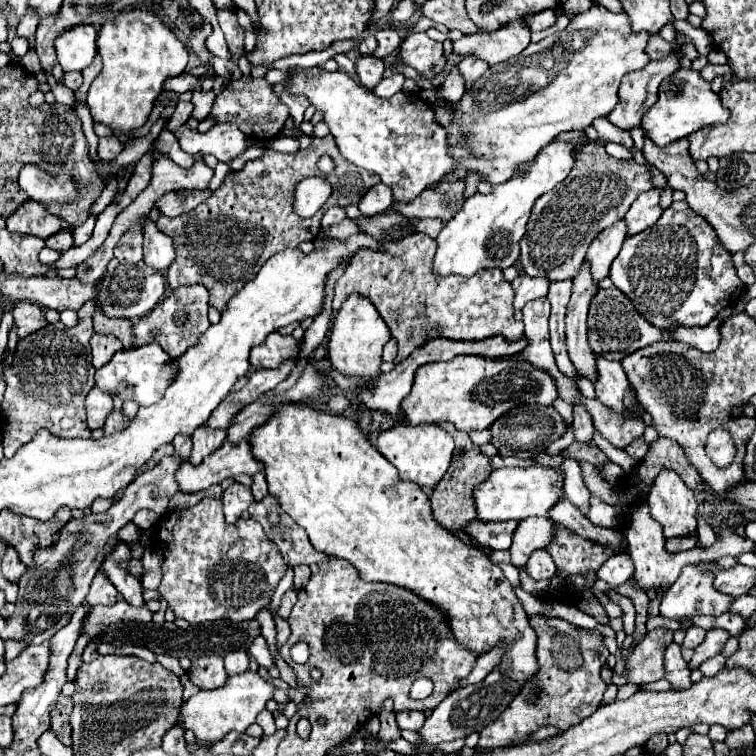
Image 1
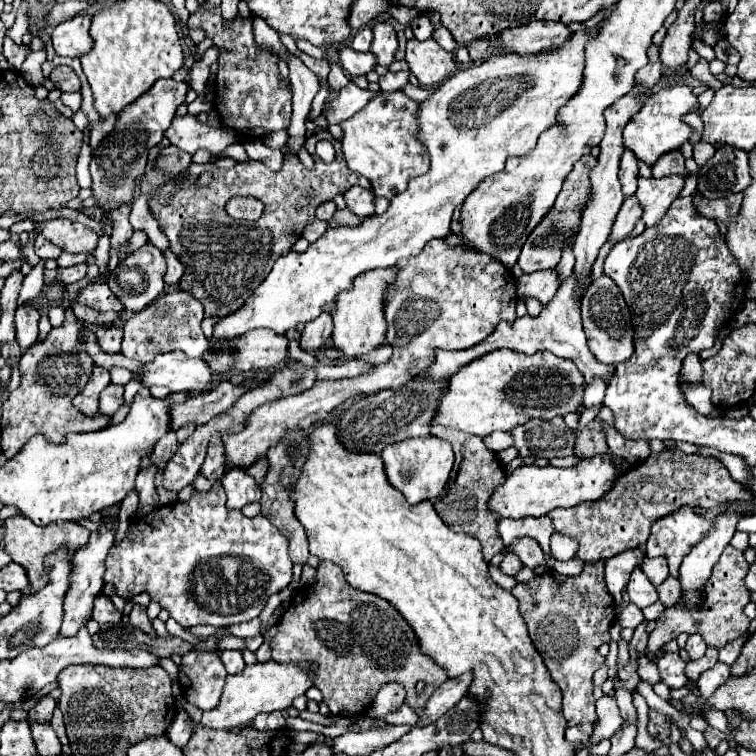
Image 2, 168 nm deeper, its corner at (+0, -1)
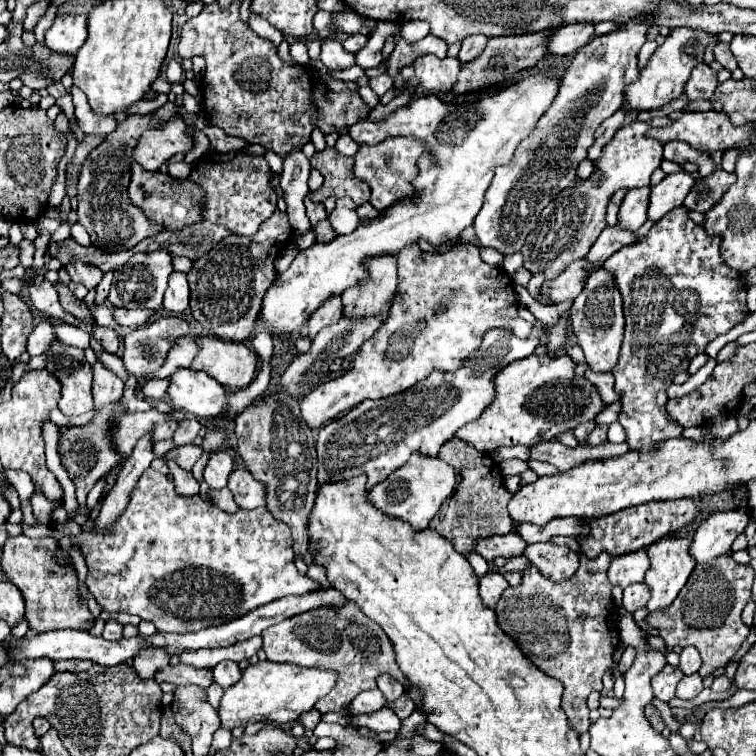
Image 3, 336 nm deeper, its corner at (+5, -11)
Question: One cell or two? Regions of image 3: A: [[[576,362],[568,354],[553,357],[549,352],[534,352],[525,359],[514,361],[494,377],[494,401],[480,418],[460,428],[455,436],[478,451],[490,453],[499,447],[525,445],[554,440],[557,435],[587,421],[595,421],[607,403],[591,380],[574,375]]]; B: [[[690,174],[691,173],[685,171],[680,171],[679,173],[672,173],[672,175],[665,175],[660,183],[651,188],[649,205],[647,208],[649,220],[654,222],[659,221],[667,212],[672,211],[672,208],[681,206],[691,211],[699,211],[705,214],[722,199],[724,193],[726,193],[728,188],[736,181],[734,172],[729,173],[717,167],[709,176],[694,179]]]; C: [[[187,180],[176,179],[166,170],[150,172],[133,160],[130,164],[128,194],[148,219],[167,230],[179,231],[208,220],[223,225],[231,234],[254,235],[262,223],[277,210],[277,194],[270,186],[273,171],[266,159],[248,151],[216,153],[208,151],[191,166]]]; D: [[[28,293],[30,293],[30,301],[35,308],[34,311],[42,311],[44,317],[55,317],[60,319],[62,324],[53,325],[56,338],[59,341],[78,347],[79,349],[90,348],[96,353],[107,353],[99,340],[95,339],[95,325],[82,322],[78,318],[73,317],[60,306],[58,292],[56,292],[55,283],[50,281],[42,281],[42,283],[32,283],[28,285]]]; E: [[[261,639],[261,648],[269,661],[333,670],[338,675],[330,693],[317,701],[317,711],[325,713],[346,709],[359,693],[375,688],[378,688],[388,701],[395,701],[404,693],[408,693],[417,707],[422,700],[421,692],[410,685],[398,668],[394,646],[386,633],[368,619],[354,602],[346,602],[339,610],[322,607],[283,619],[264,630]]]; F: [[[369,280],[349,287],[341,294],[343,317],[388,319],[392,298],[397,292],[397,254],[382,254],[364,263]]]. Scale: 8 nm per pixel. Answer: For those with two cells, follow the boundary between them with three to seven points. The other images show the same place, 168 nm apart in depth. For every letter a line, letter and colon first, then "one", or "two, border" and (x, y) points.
A: one
B: two, border (695, 179), (694, 184), (683, 199), (683, 205)
C: two, border (187, 180), (194, 182), (201, 188), (202, 198), (200, 203), (203, 219)
D: two, border (63, 323), (66, 322), (83, 330), (88, 335), (91, 346)
E: two, border (377, 687), (375, 679), (380, 674), (387, 673), (402, 684), (405, 692)
F: one

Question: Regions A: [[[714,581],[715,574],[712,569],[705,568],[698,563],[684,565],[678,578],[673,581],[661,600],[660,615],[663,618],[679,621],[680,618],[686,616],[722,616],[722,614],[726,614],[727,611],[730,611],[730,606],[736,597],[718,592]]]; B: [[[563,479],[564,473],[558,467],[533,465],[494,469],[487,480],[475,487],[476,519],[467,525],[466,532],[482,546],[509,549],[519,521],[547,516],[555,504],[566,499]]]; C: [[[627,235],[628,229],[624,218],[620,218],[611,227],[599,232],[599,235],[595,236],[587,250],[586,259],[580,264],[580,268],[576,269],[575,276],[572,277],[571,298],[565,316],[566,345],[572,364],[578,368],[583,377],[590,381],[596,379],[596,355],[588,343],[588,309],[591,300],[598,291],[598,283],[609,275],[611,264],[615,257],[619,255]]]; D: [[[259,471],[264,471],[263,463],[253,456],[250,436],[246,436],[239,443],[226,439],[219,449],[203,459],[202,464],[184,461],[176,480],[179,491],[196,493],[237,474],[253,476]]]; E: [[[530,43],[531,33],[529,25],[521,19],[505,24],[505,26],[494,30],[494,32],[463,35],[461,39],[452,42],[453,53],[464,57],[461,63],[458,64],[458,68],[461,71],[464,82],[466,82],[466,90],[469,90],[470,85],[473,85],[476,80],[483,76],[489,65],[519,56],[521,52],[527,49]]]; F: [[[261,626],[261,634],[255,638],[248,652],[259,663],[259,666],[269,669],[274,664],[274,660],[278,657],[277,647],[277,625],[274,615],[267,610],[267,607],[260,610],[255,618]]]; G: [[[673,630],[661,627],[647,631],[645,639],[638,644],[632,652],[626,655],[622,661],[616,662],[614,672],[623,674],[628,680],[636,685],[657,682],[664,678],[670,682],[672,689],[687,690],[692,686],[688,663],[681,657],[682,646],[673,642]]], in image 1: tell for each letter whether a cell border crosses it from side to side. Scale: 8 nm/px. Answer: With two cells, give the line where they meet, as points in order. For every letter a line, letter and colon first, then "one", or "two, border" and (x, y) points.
A: one
B: two, border (475, 519), (483, 519), (485, 521), (514, 519), (518, 521)
C: two, border (584, 260), (589, 265), (589, 271), (596, 286)
D: one
E: two, border (464, 57), (469, 54), (477, 55), (489, 64)
F: two, border (260, 635), (265, 639), (269, 648), (268, 651), (274, 659)
G: two, border (672, 641), (663, 652), (665, 676)

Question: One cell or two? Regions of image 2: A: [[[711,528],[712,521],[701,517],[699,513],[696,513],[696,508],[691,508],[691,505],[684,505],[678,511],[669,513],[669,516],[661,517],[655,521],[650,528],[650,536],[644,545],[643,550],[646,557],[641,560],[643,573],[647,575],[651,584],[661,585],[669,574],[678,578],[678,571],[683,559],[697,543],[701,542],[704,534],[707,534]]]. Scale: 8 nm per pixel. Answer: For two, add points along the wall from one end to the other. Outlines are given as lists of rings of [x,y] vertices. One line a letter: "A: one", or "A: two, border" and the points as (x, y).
A: two, border (646, 557), (662, 555), (667, 562), (668, 574)

